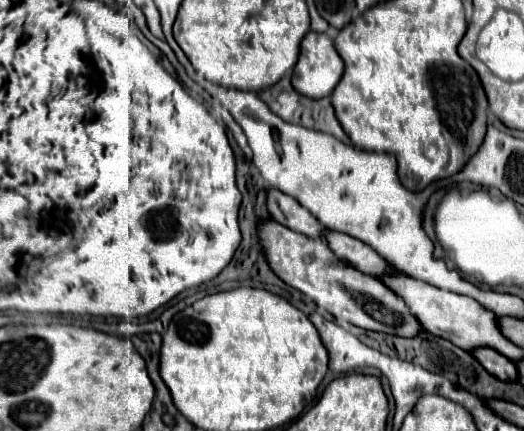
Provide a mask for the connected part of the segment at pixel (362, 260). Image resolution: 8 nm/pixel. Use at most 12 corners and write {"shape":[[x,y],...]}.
{"shape":[[328,229],[324,241],[336,257],[362,273],[382,275],[392,267],[374,249]]}

